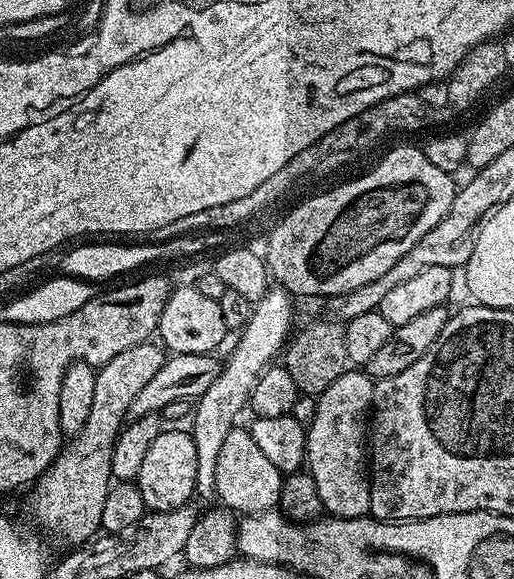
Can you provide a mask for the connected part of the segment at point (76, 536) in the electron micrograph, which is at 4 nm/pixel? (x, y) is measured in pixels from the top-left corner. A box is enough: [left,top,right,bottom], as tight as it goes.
[28,342,166,546]

